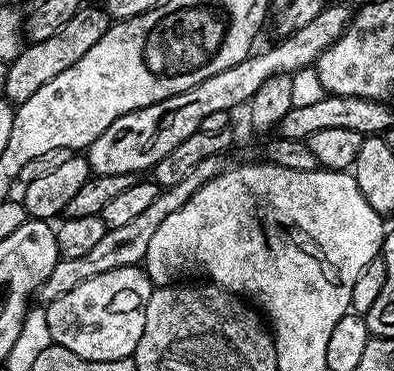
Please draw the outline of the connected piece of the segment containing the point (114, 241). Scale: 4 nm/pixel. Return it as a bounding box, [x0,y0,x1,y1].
[38,153,229,304]

